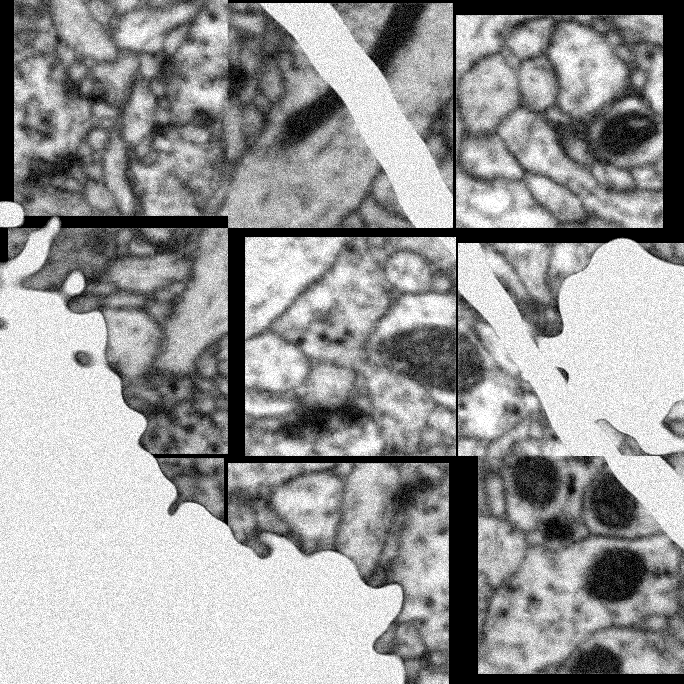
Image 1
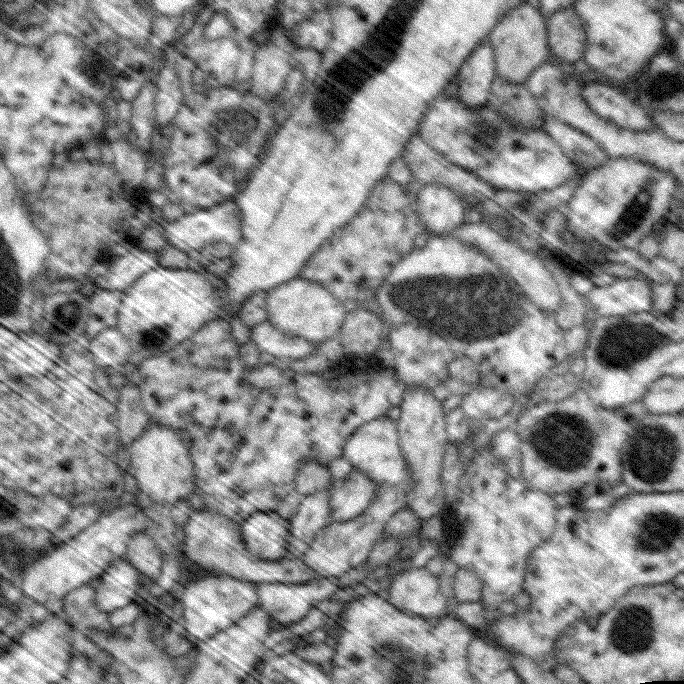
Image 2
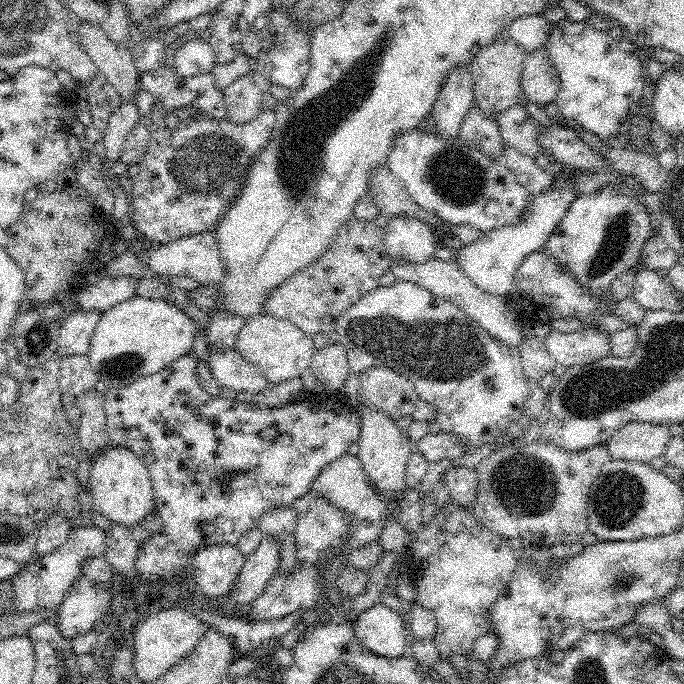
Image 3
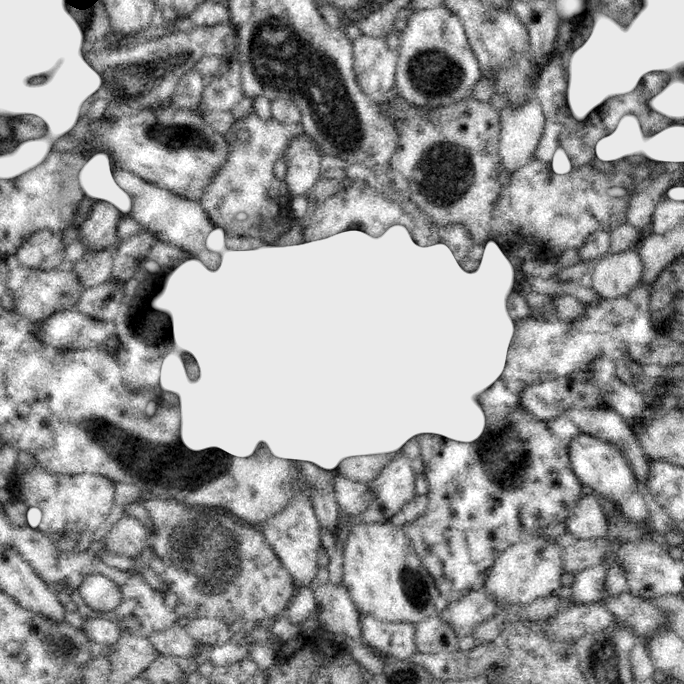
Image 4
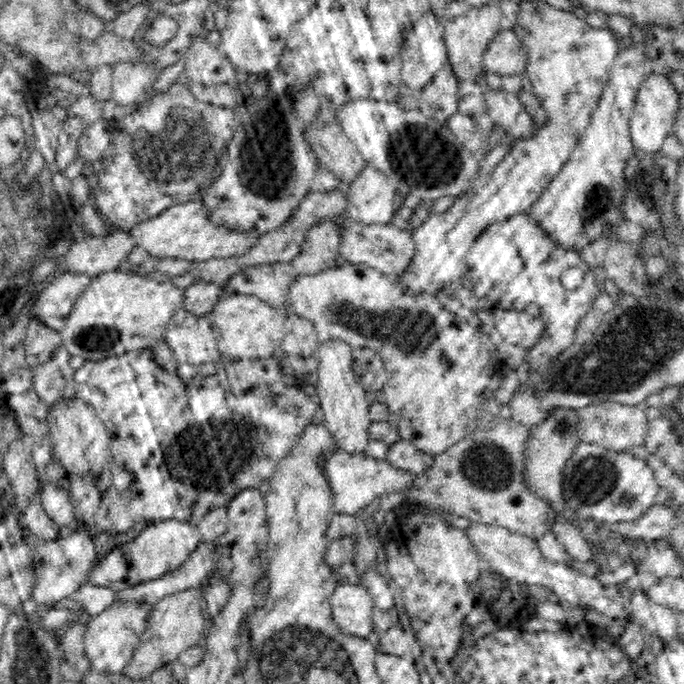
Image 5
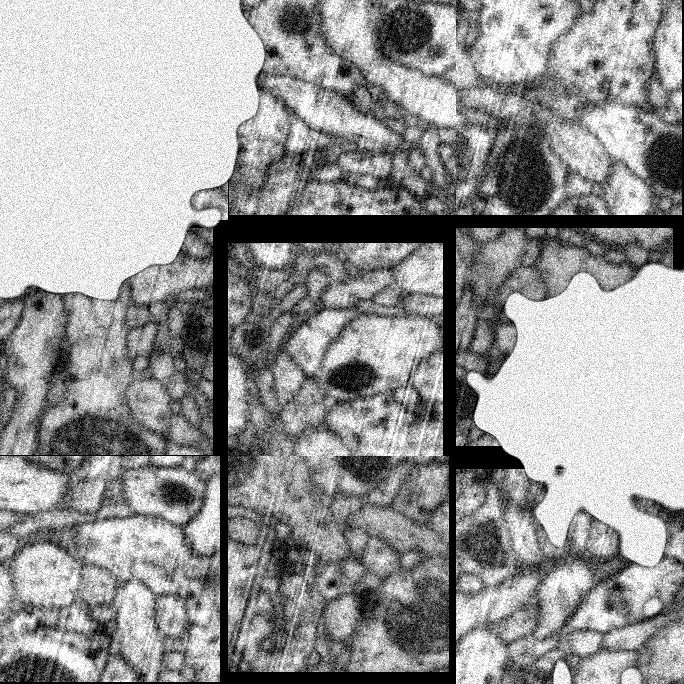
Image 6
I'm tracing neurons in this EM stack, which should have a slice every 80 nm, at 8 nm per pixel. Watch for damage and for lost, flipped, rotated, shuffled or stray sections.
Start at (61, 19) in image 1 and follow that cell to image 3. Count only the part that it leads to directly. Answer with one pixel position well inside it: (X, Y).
(118, 64)

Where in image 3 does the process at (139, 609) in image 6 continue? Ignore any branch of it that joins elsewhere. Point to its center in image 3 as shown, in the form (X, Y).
(385, 451)

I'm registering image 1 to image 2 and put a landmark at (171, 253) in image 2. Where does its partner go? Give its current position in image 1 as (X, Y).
(131, 293)

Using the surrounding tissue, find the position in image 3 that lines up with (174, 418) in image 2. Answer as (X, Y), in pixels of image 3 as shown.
(137, 449)

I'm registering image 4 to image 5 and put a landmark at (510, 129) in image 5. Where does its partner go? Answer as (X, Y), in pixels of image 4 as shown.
(111, 231)

